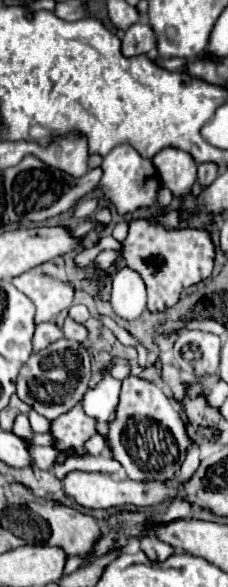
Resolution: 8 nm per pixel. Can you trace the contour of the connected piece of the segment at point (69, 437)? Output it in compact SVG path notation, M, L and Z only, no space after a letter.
M77 405L75 409L71 409L71 413L57 417L51 431L57 439L57 449L73 447L77 453L85 453L83 443L95 433L95 419L87 417L81 405Z

